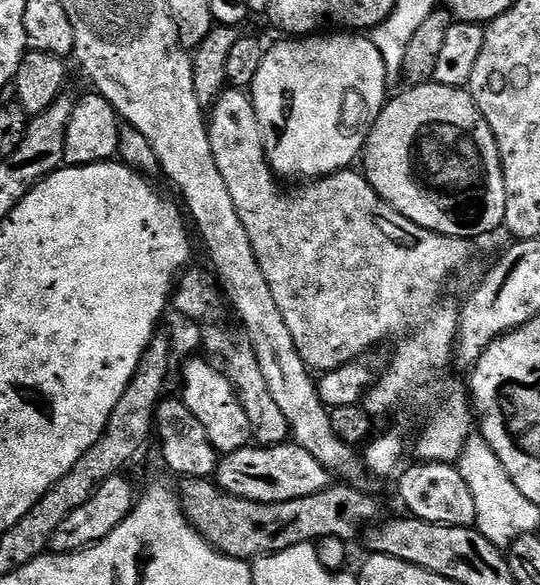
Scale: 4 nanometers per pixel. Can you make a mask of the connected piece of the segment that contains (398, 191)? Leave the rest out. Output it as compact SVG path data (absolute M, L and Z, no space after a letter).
M433 82L416 84L407 87L405 90L407 92L402 92L399 96L391 95L387 99L386 105L382 107L382 112L376 118L376 122L368 134L365 146L362 147L360 168L365 175L366 181L372 186L372 190L376 190L378 197L384 202L388 202L397 212L404 214L404 218L408 218L412 222L416 222L416 226L420 226L424 230L432 230L436 234L473 241L474 236L486 236L489 232L496 231L497 228L501 229L506 223L506 191L504 190L502 159L498 153L496 138L492 134L484 114L480 114L476 102L470 97L469 91L466 88L453 88L452 86L444 86Z

